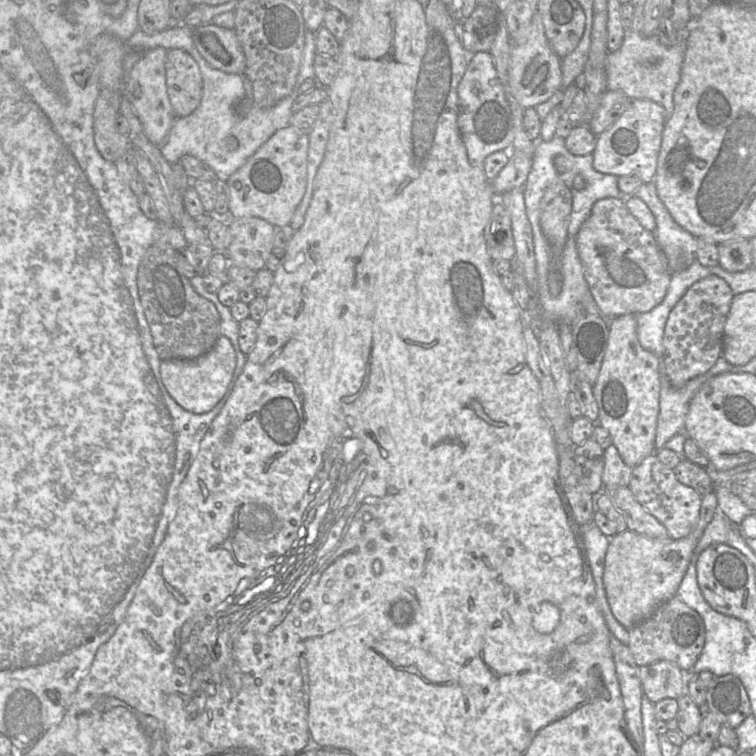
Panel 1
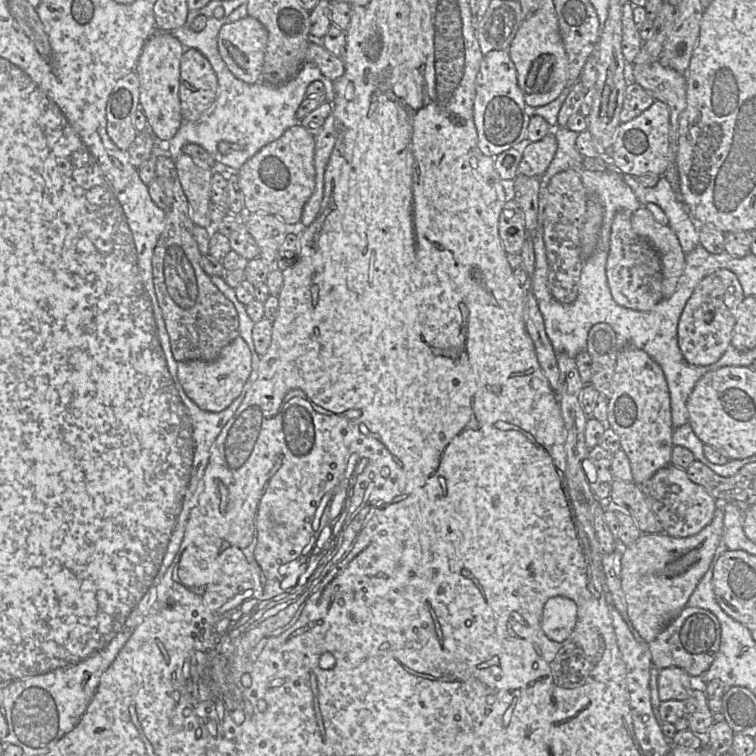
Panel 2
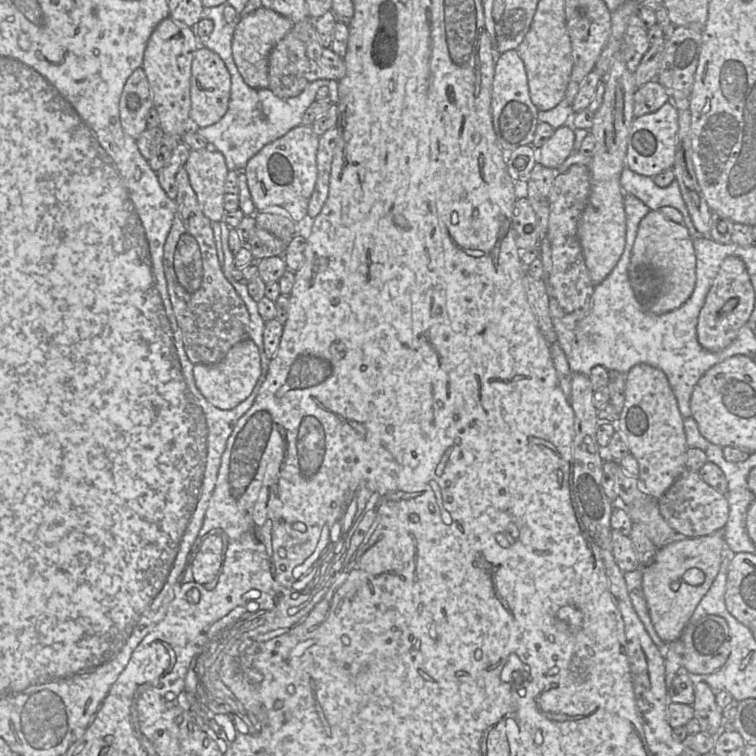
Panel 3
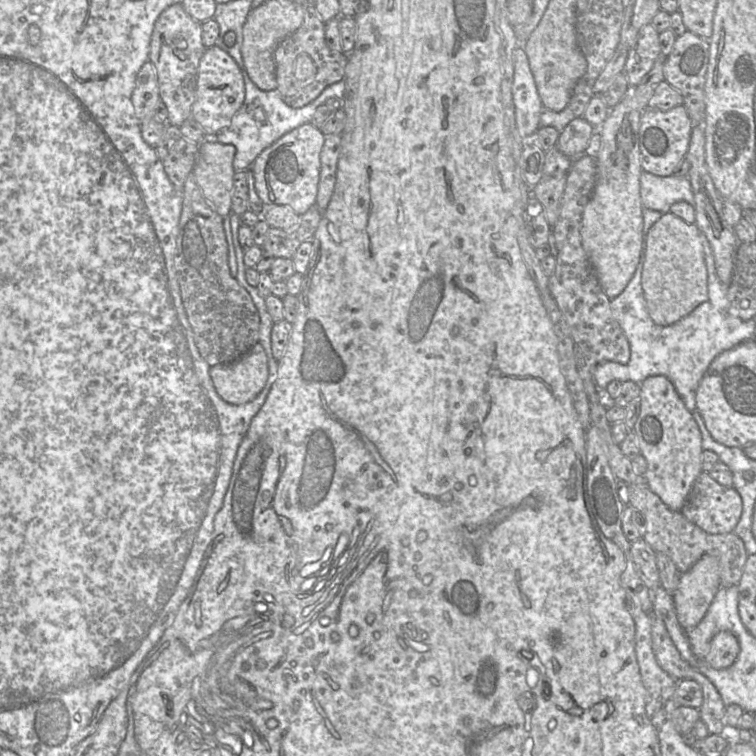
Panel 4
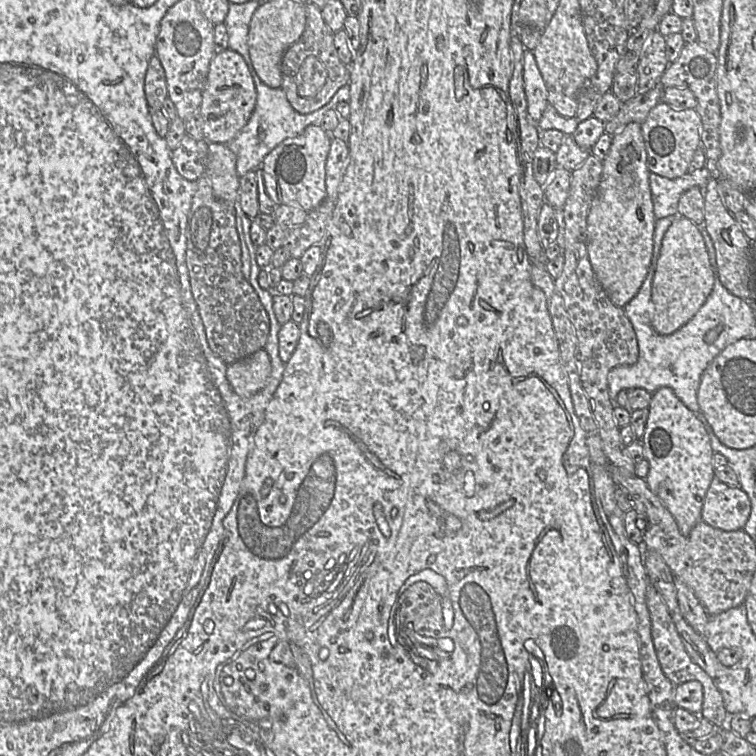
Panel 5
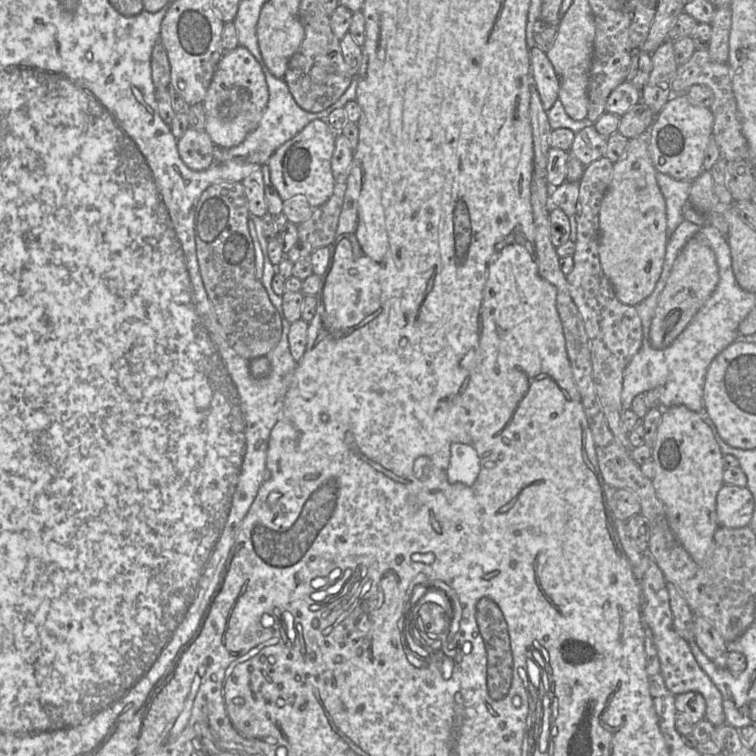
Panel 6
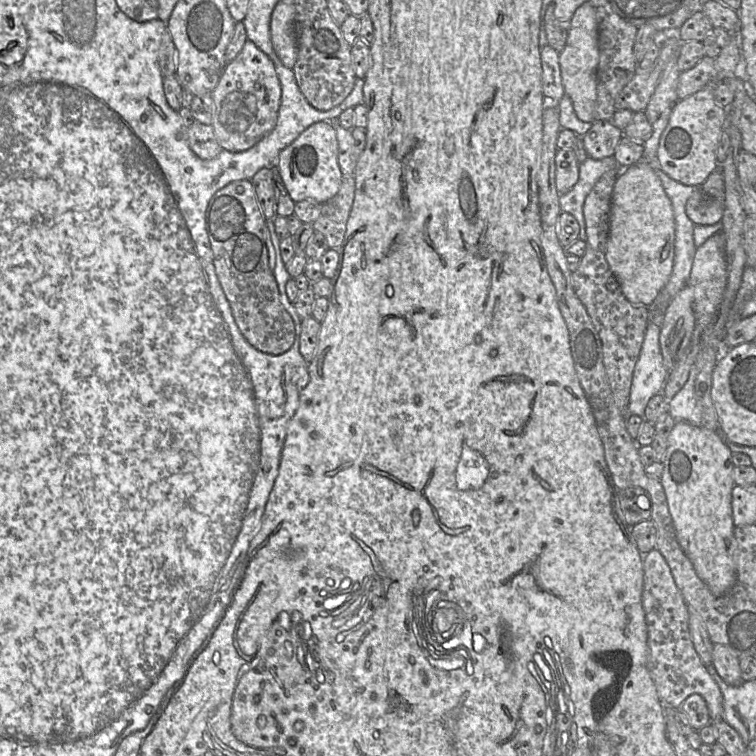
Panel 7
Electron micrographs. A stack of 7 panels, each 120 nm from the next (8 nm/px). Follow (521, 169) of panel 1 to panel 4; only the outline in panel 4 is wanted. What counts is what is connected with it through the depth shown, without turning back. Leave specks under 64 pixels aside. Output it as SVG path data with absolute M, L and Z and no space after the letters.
M575 117L560 132L556 148L568 157L583 156L596 128L583 117Z

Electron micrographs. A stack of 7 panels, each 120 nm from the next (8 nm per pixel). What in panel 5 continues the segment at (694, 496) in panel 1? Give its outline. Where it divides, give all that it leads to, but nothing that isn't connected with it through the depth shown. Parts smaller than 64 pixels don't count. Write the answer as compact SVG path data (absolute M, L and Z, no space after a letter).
M713 478L707 490L701 512L701 521L724 531L743 529L751 512L751 501L741 487L732 487Z

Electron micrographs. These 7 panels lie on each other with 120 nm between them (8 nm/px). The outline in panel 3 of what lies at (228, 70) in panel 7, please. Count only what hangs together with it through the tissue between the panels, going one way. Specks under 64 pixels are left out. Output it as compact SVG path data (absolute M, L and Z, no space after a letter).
M200 46L193 57L190 79L190 118L194 126L203 128L220 121L228 110L230 95L231 76L224 61L214 51Z

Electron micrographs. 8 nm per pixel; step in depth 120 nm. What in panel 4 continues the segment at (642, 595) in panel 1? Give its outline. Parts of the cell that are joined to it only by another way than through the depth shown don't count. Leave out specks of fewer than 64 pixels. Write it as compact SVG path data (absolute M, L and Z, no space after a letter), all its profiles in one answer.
M703 555L687 572L680 575L678 588L671 593L680 625L689 630L705 616L717 591L720 589L720 561L717 556Z

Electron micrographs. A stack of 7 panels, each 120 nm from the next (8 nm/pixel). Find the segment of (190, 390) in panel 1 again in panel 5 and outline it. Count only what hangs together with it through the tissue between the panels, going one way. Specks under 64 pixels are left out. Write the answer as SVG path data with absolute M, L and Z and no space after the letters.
M263 348L228 364L226 376L236 394L251 397L266 386L271 370L270 356Z

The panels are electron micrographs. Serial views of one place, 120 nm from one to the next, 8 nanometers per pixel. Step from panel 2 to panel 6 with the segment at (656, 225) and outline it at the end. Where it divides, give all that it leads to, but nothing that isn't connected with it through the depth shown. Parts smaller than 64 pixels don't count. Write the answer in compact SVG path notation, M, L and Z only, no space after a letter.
M701 230L688 240L678 254L665 287L658 298L650 326L650 340L653 347L664 349L670 346L712 296L718 282L719 270L716 257Z

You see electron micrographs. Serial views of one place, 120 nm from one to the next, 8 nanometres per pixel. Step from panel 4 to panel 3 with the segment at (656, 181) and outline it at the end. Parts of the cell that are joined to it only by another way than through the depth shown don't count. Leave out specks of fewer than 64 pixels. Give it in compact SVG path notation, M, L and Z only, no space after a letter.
M625 167L621 173L620 184L626 194L632 194L640 199L651 210L671 206L683 215L683 225L688 229L692 238L697 237L687 206L682 198L679 183L674 180L666 187L659 187L652 177L640 175Z

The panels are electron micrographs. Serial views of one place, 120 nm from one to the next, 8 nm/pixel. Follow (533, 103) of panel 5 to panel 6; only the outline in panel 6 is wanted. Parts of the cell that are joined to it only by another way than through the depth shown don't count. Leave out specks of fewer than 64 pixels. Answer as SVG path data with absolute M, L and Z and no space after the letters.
M538 47L530 49L532 76L543 108L549 111L558 100L560 81L547 54Z

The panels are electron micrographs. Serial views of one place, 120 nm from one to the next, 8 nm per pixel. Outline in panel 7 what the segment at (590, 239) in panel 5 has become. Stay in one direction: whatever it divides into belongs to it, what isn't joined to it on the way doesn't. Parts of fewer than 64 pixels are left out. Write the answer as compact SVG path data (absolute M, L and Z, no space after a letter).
M645 160L623 168L611 197L606 260L630 303L648 307L663 289L673 269L674 239L672 204L655 170Z

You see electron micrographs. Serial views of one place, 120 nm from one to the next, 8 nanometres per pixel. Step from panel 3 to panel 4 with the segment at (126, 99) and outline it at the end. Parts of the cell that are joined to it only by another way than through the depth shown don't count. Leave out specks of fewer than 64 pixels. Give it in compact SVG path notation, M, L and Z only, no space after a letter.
M147 61L137 73L131 101L140 122L148 121L161 102L157 71L151 61Z

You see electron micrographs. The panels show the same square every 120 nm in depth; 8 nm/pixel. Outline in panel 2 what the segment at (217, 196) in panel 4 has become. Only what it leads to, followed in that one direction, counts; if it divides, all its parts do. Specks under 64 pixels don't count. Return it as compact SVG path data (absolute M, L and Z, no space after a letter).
M183 153L175 158L175 166L183 191L188 199L193 223L199 227L213 229L209 207L214 172Z

